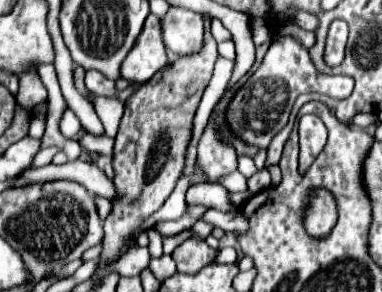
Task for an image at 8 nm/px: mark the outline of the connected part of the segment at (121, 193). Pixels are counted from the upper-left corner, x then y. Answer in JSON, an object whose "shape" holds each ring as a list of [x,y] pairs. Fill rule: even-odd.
{"shape":[[[204,16],[206,22],[206,42],[204,48],[198,54],[192,56],[184,56],[178,62],[170,64],[168,68],[164,68],[162,72],[158,72],[154,78],[150,78],[146,84],[142,84],[124,104],[124,116],[120,120],[120,128],[118,128],[118,136],[114,142],[114,156],[112,156],[112,166],[114,166],[114,186],[116,186],[116,198],[110,200],[112,204],[112,212],[108,214],[108,218],[104,220],[104,240],[102,240],[102,254],[100,254],[100,264],[96,266],[96,272],[114,266],[122,256],[122,248],[130,242],[130,238],[140,230],[142,222],[154,214],[164,200],[170,196],[170,192],[174,190],[180,172],[184,168],[184,156],[186,156],[186,146],[190,140],[190,126],[192,126],[192,118],[194,112],[198,108],[198,102],[202,98],[202,92],[212,76],[212,68],[214,62],[218,58],[216,52],[216,40],[210,34],[210,16]]]}

